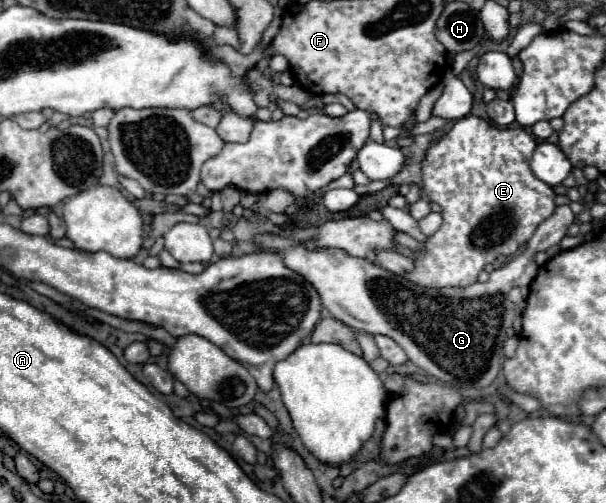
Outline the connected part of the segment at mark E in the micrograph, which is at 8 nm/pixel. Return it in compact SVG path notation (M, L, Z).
M465 116L461 120L455 122L455 126L437 142L433 142L427 152L425 152L425 158L423 158L423 190L425 194L429 196L431 202L437 202L441 208L443 208L443 224L439 226L439 230L435 234L431 234L425 242L423 242L423 248L415 252L415 258L413 258L413 264L415 268L411 272L405 272L403 276L409 278L411 282L415 282L417 286L425 286L425 288L447 288L447 286L469 286L473 282L477 282L477 276L479 272L485 268L485 264L491 264L497 256L505 254L505 256L513 256L519 246L523 246L535 232L535 228L553 214L555 210L555 192L549 184L541 182L529 168L529 160L533 156L533 150L535 150L537 142L535 138L523 130L523 128L495 128L491 126L487 120L479 118L479 116Z

